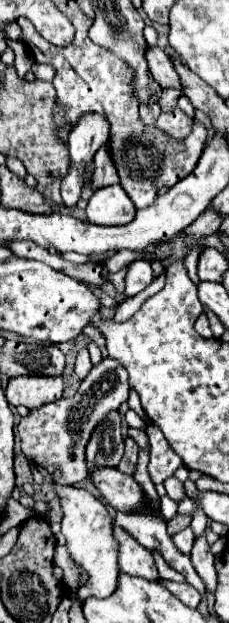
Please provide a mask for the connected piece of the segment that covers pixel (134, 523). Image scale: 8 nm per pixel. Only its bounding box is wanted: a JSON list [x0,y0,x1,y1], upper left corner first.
[114,513,190,583]

